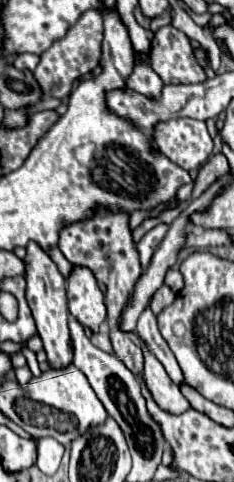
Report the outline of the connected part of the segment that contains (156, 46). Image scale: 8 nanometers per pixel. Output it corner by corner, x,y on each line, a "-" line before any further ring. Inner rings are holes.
163,26
161,30
155,32
155,38
151,42
149,50
149,60
151,68
157,72
164,85
168,84
195,84
206,80
204,69
199,66
196,58
193,58
193,50
189,44
189,38
173,28
173,26

